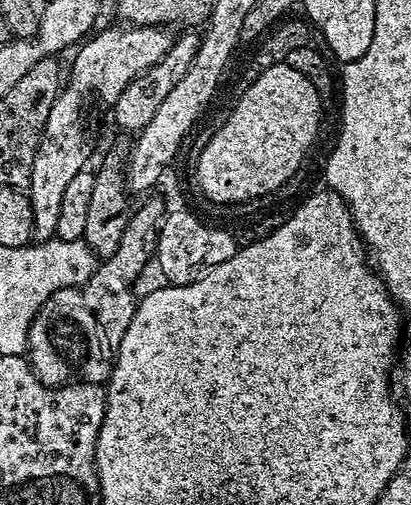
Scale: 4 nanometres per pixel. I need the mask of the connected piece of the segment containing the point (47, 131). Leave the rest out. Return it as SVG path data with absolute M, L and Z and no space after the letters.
M126 26L121 30L125 31L98 30L76 48L77 56L73 59L73 68L70 71L68 68L67 82L51 105L39 149L35 153L35 165L31 165L31 181L27 188L33 218L33 239L38 243L46 243L56 236L63 193L75 173L86 170L88 164L85 162L89 159L89 139L85 136L85 123L81 120L85 95L101 95L105 105L112 105L132 79L154 67L175 42L174 36L169 36L170 32L163 27Z

